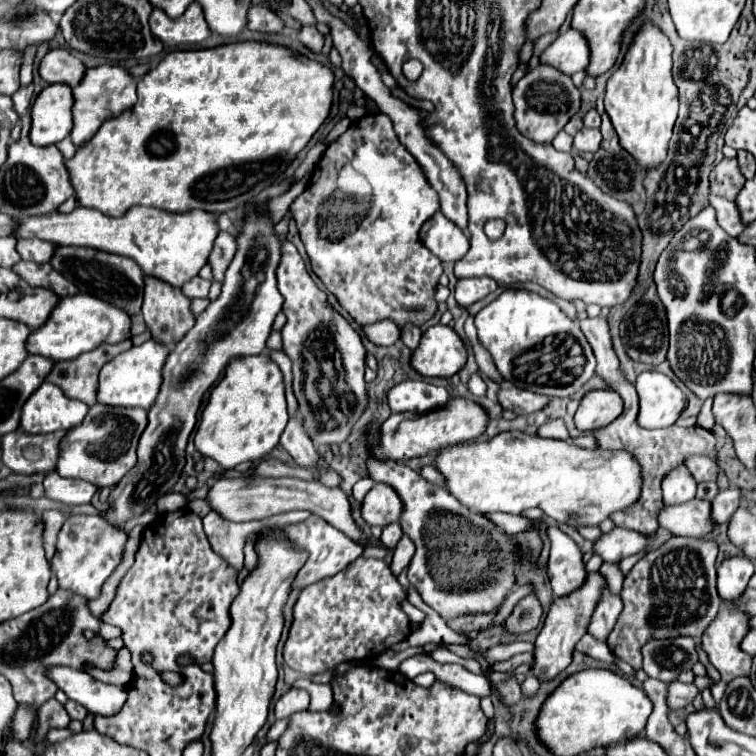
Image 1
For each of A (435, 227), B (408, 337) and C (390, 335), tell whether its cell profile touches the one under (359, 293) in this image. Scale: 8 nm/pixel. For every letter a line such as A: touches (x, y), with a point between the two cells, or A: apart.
A: touches (432, 252)
B: touches (409, 323)
C: touches (384, 318)

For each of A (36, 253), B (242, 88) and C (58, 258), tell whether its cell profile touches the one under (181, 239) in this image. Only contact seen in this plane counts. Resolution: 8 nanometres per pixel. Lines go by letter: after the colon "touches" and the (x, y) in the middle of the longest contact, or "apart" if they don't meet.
A: touches (38, 238)
B: touches (147, 206)
C: touches (106, 252)

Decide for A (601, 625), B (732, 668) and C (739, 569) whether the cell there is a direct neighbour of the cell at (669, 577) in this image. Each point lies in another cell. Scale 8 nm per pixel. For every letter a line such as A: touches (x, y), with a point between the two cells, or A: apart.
A: touches (617, 617)
B: touches (711, 621)
C: touches (716, 583)

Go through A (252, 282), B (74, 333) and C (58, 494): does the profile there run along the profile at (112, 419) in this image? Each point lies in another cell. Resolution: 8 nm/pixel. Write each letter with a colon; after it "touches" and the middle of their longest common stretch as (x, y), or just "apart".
A: touches (136, 449)
B: apart
C: touches (76, 478)

